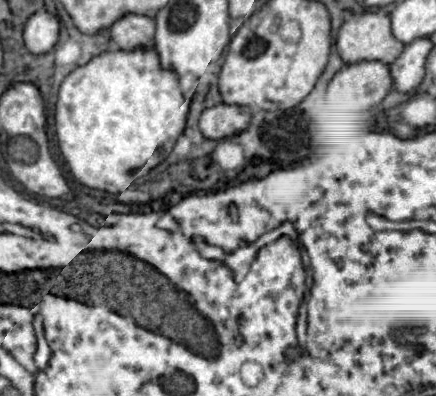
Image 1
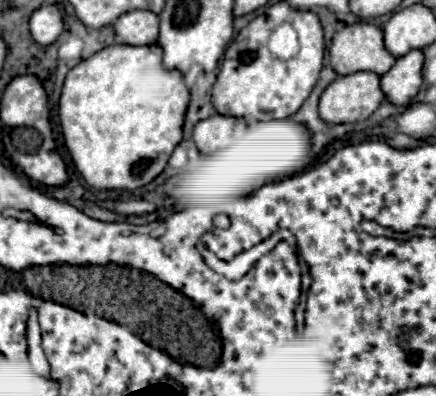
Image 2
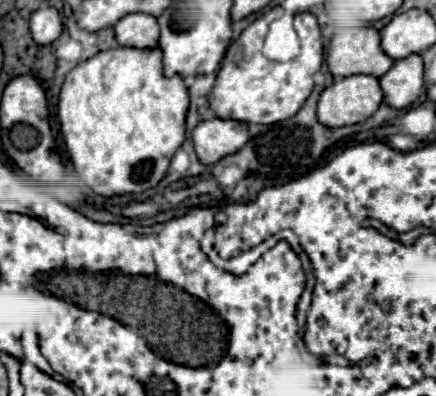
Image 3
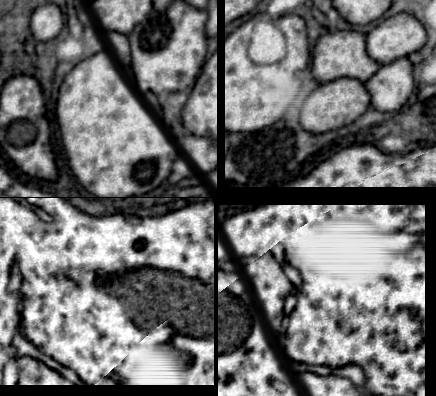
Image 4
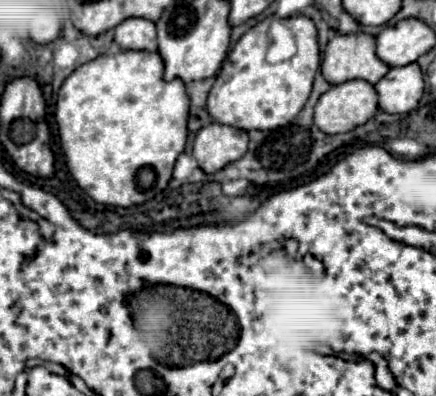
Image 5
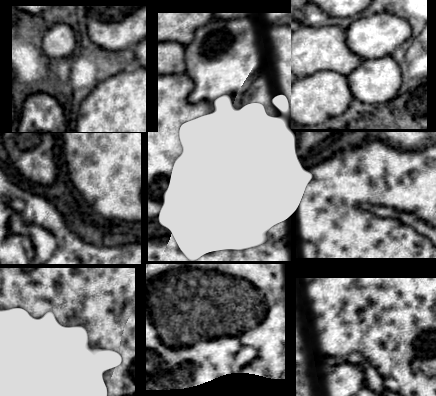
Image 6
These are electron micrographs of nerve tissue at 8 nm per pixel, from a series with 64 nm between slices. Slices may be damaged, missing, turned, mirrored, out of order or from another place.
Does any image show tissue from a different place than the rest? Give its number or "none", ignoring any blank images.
none

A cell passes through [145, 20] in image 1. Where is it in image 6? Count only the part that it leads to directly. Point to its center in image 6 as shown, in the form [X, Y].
[165, 57]

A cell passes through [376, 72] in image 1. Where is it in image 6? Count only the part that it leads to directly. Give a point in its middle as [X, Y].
[315, 98]

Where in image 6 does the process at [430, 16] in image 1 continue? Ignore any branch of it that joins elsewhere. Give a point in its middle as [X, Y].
[376, 35]

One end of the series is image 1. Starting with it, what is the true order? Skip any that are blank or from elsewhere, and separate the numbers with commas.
1, 2, 3, 4, 5, 6

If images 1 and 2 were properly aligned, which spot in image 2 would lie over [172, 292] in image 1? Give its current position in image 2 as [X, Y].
[167, 300]

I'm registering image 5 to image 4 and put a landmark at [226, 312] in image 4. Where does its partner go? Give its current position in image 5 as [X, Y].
[211, 323]

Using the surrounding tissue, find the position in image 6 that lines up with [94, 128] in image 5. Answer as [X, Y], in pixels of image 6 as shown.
[101, 138]

